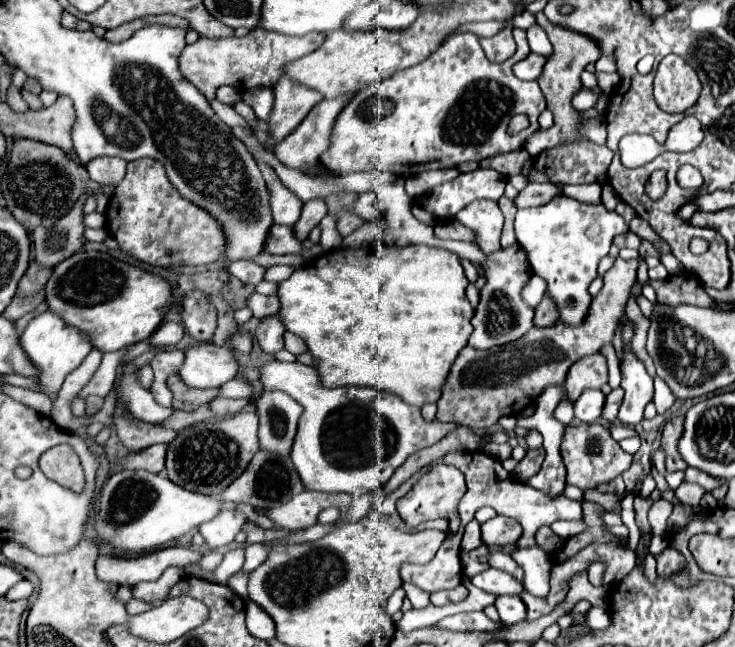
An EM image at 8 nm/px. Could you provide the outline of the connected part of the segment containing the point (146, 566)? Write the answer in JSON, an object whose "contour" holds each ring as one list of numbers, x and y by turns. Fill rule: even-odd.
{"contour":[[162,548,152,554,144,554,138,558,114,558,100,556,96,562,96,574,100,580,118,584,118,586,136,586,144,580,158,580,160,574,170,568,186,568,188,564,200,562,202,554,194,548]]}

